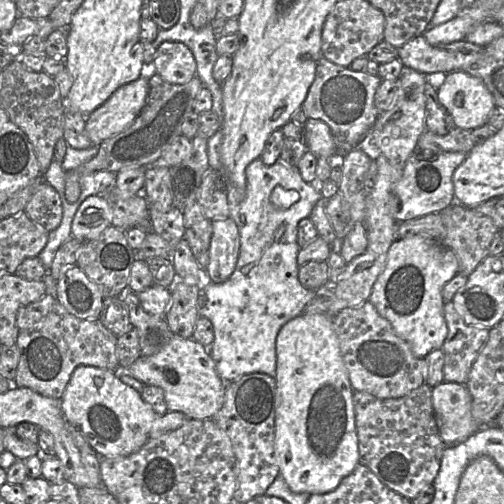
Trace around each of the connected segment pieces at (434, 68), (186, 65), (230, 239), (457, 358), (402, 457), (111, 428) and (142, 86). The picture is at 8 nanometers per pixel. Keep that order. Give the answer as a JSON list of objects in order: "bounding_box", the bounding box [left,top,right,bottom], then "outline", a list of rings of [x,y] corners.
[{"bounding_box":[398,37,485,75],"outline":[[[415,37],[398,48],[398,59],[404,67],[425,75],[433,73],[466,72],[485,56],[482,46],[468,41],[432,46],[426,38]]]},{"bounding_box":[150,41,197,84],"outline":[[[165,41],[157,47],[150,71],[172,84],[184,84],[197,76],[197,64],[191,50],[181,42]]]},{"bounding_box":[205,217,237,282],"outline":[[[230,217],[212,219],[209,264],[205,269],[212,282],[225,282],[235,271],[236,242],[237,227]]]},{"bounding_box":[440,302,489,384],"outline":[[[445,302],[448,334],[440,350],[444,353],[444,382],[465,384],[473,363],[484,348],[489,329],[466,324],[452,302]]]},{"bounding_box":[354,383,447,501],"outline":[[[423,383],[407,395],[391,399],[354,392],[360,464],[370,469],[386,487],[411,501],[433,484],[447,448],[435,419],[432,388]]]},{"bounding_box":[60,366,189,458],"outline":[[[78,366],[60,398],[60,407],[66,421],[81,432],[85,440],[101,458],[127,456],[137,452],[146,442],[160,435],[174,431],[189,418],[181,412],[168,411],[163,415],[154,412],[141,393],[117,378],[113,371],[94,366]]]},{"bounding_box":[85,76,149,146],"outline":[[[140,76],[137,80],[117,88],[98,108],[86,115],[85,131],[95,146],[129,127],[140,114],[149,92],[149,78]]]}]

